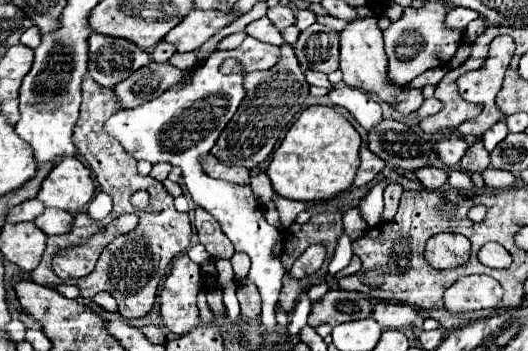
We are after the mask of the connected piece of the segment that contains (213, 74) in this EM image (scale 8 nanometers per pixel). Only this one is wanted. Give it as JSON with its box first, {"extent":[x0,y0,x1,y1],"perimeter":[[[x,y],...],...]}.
{"extent":[105,37,285,329],"perimeter":[[[247,37],[239,49],[215,51],[201,67],[195,67],[189,79],[183,81],[181,85],[175,85],[171,91],[165,91],[157,99],[143,103],[135,109],[123,109],[115,113],[109,119],[105,131],[111,137],[117,137],[119,143],[127,149],[127,153],[131,153],[137,161],[139,159],[145,159],[149,163],[167,161],[171,165],[181,167],[185,187],[193,203],[197,207],[203,207],[217,219],[217,223],[221,225],[221,231],[229,237],[235,251],[247,253],[251,257],[249,279],[259,287],[259,293],[263,299],[263,313],[259,321],[263,323],[263,327],[275,329],[277,327],[275,305],[277,305],[277,297],[281,291],[281,279],[285,273],[281,259],[273,255],[273,247],[279,239],[279,231],[277,227],[269,225],[263,219],[259,201],[255,199],[249,185],[235,185],[229,181],[211,179],[209,175],[203,173],[201,163],[199,163],[199,157],[211,151],[217,137],[221,135],[229,119],[235,115],[239,103],[245,97],[243,75],[241,73],[223,75],[219,71],[219,65],[229,57],[241,61],[243,75],[245,75],[257,69],[271,69],[279,61],[279,47]]]}

